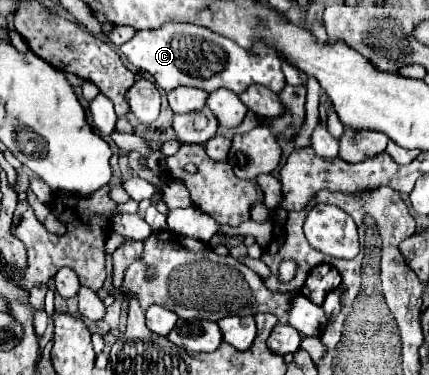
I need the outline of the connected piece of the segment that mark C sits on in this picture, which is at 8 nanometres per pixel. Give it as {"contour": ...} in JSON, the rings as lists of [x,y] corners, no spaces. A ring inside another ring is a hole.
{"contour":[[[165,22],[157,30],[139,30],[129,42],[119,48],[119,52],[131,66],[149,72],[155,84],[163,90],[173,90],[177,86],[195,86],[205,92],[227,88],[235,94],[241,94],[251,84],[261,84],[279,94],[279,90],[283,90],[285,86],[281,60],[275,54],[273,46],[267,46],[267,42],[263,40],[255,40],[251,48],[239,48],[237,42],[191,22]]]}

